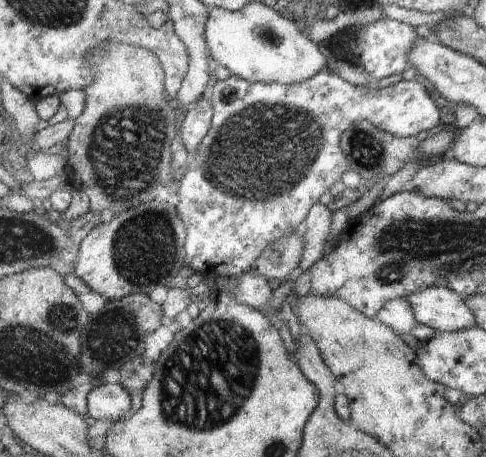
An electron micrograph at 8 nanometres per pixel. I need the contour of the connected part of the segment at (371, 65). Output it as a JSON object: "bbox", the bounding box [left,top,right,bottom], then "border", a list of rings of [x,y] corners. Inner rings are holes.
{"bbox":[327,16,419,85],"border":[[[386,16],[370,27],[359,26],[344,30],[327,44],[332,48],[335,56],[341,57],[354,65],[364,67],[366,72],[371,75],[371,85],[374,85],[376,82],[386,79],[386,77],[404,73],[409,68],[408,55],[410,55],[414,43],[419,37],[414,28],[414,26]]]}

